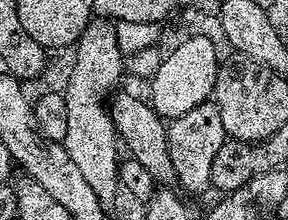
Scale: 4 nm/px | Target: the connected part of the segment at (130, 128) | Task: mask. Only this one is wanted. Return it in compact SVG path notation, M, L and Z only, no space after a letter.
M126 93L116 94L114 99L115 104L112 102L109 107L111 120L115 123L118 138L126 146L127 143L131 146L131 153L135 157L135 159L124 158L120 162L119 182L122 188L141 197L141 201L147 203L155 198L157 194L155 179L157 182L163 183L159 185L171 185L177 179L173 167L173 157L169 155L169 141L167 140L168 124L162 115L159 115L151 108L150 102L135 100Z

